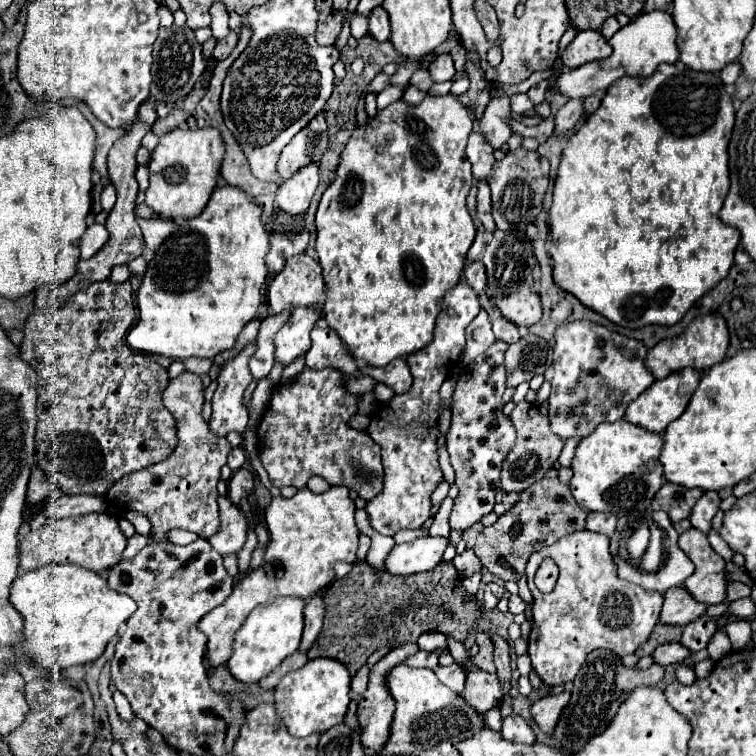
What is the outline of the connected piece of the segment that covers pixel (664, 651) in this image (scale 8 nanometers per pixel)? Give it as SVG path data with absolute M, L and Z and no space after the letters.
M679 642L661 644L661 646L659 646L659 648L655 648L655 652L653 652L655 662L657 662L657 664L661 664L661 666L683 662L687 656L689 656L689 650L687 650L683 644L679 644Z

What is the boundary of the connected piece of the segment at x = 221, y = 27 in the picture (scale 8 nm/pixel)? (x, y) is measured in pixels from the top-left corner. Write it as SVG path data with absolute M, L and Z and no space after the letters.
M213 4L209 8L209 14L211 14L211 30L213 30L213 36L215 40L219 40L223 34L229 32L229 12L223 4Z

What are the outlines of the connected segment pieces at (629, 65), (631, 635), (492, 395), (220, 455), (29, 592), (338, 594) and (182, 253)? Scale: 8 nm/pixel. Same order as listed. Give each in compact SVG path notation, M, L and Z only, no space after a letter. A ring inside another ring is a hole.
M653 10L645 12L637 18L633 18L627 26L623 26L619 32L613 34L609 40L613 54L605 60L583 64L583 68L565 72L557 78L555 88L571 98L585 98L585 96L595 96L595 94L605 94L613 82L617 82L623 76L651 76L661 62L673 64L679 58L679 48L677 48L677 26L673 22L673 16L663 10Z
M581 530L571 536L563 536L553 546L541 548L529 558L525 576L533 594L533 630L529 636L529 656L533 670L541 676L543 684L547 686L563 686L567 682L573 682L591 650L607 648L617 652L619 656L633 654L643 642L647 642L649 634L653 632L653 626L659 622L663 596L659 592L645 592L643 588L625 582L617 576L617 566L609 552L609 538L603 534ZM543 558L551 558L559 566L559 582L549 594L539 592L533 584L535 568L539 568Z
M495 340L467 366L467 370L459 376L453 392L451 428L447 432L447 452L455 470L455 486L459 488L449 516L449 524L453 530L467 530L485 514L493 512L495 494L501 488L499 476L503 460L515 446L515 428L503 414L503 392L507 388L507 348L507 342Z
M183 372L181 376L173 378L163 394L163 404L175 416L175 450L159 464L151 464L147 468L141 468L139 472L123 476L123 480L115 482L105 496L109 502L119 504L125 510L135 510L147 516L151 522L151 540L155 542L167 540L167 532L175 528L195 532L201 538L209 538L217 534L221 526L217 508L217 482L221 468L227 464L231 444L227 442L227 438L211 434L207 422L201 416L203 382L197 374Z
M49 564L39 570L25 572L13 582L9 600L25 620L25 642L21 644L21 650L29 654L33 666L45 670L65 670L69 666L97 660L109 640L117 634L119 626L135 612L135 602L127 594L111 590L101 574L75 564Z
M355 562L353 570L343 576L341 580L337 578L331 582L327 588L319 592L325 602L325 620L323 620L323 630L317 638L317 644L311 646L307 652L309 658L335 658L347 666L351 676L367 662L367 658L377 652L379 648L385 648L387 642L393 644L393 648L403 646L407 642L417 642L417 638L425 632L443 632L459 642L465 642L471 632L477 630L477 620L483 620L483 606L479 604L477 596L469 596L467 590L463 588L463 578L459 576L457 568L453 562L443 562L439 568L411 574L411 576L393 576L387 570L375 570L367 562Z
M231 184L217 186L205 210L183 222L181 228L163 242L155 258L147 264L147 272L137 292L139 322L127 336L133 350L183 360L189 356L213 358L215 354L233 348L241 328L257 316L261 286L267 278L265 256L269 252L269 234L261 222L261 212L263 208L253 204L241 188Z

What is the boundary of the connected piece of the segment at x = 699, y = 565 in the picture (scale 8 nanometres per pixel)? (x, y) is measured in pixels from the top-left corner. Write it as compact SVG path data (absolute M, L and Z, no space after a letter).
M689 528L679 536L681 550L695 564L693 576L683 584L693 598L705 604L719 604L725 600L725 560L711 548L707 534Z

